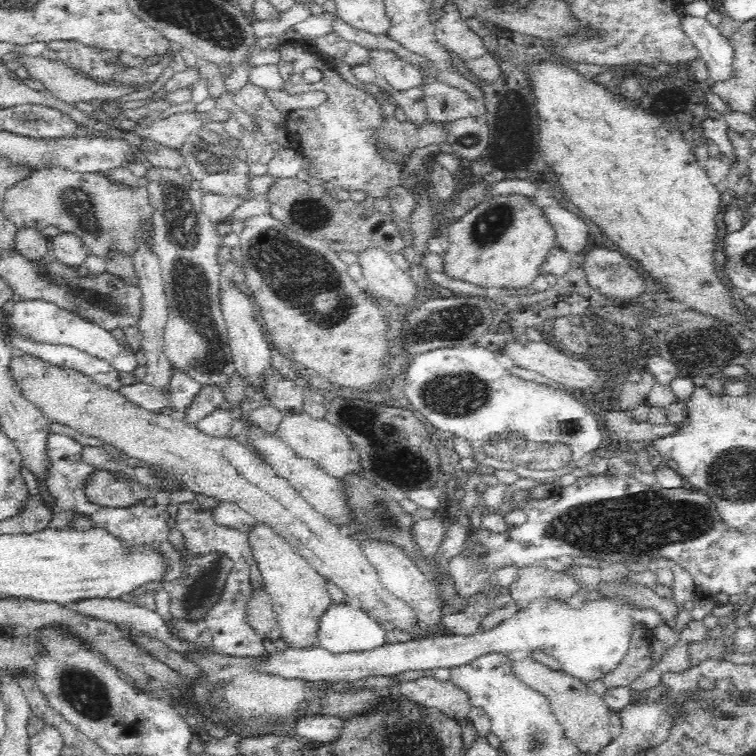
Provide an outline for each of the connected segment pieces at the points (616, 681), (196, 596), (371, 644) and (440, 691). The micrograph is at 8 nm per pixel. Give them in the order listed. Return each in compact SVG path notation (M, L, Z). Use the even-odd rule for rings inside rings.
M641 628L634 630L628 654L612 672L601 678L601 682L606 688L628 687L635 678L650 668L652 664L652 652L650 651L652 637L652 632L647 632L647 630L641 630Z
M182 542L179 552L181 574L176 579L162 582L162 589L170 594L169 612L175 620L200 622L208 616L212 606L222 600L222 590L234 566L234 561L230 556L220 552L204 552L200 556L193 556L186 542Z
M348 603L330 604L328 612L320 618L318 643L316 646L334 654L350 654L352 652L372 652L386 644L385 626L376 621L364 608L352 607Z
M432 676L398 684L396 693L424 707L438 709L450 718L464 719L472 708L468 691L458 687L452 679L440 681Z

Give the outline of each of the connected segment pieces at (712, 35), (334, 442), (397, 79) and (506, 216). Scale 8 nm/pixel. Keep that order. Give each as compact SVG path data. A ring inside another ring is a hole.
M684 15L682 29L688 33L690 39L699 50L699 57L708 67L710 80L726 82L736 77L734 60L736 49L732 39L726 38L718 31L717 27L706 22L704 17Z
M304 412L285 416L275 436L282 439L296 456L312 460L329 475L342 479L357 468L353 454L354 443L350 441L350 437L342 430L342 427L327 422L325 419L315 420Z
M370 50L369 66L378 75L386 80L394 91L405 91L412 88L424 88L425 76L418 68L404 62L395 52L388 50Z
M507 194L488 197L458 219L449 223L448 250L442 271L482 288L526 288L540 275L539 269L550 250L557 246L556 229L532 195Z

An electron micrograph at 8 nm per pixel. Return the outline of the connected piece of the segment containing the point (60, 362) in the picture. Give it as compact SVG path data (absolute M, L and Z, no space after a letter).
M15 337L11 339L10 347L13 351L24 352L28 355L41 358L42 360L89 376L96 384L105 386L112 391L118 391L121 384L118 379L118 371L112 363L106 359L96 357L77 349L76 347L60 344L41 344L26 339Z

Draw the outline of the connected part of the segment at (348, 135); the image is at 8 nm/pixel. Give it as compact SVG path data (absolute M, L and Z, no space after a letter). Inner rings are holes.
M288 41L279 45L276 53L281 60L290 62L294 67L292 76L286 81L286 91L290 94L302 94L307 92L324 91L327 98L325 101L311 109L296 109L288 114L285 122L285 130L288 137L288 146L302 154L303 158L310 161L310 167L307 169L309 176L329 182L332 186L342 187L348 192L361 190L376 199L384 198L391 186L401 184L402 163L392 159L386 159L380 153L378 147L378 137L380 128L384 128L384 110L378 104L376 98L368 89L353 86L342 78L337 68L330 66L330 59L324 58L318 53L317 47L311 46L304 41ZM317 68L322 72L323 77L316 83L308 83L304 80L303 74L306 69Z

